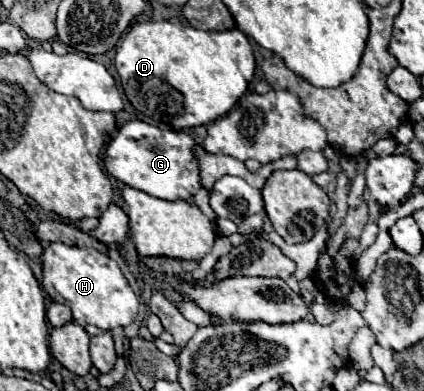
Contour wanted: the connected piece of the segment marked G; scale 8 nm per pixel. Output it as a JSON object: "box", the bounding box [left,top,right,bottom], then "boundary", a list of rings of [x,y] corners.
{"box":[103,121,201,201],"boundary":[[[127,121],[105,149],[103,165],[109,175],[147,195],[167,201],[189,201],[201,189],[199,159],[193,153],[195,145],[197,141],[183,131],[161,129],[145,121]]]}

